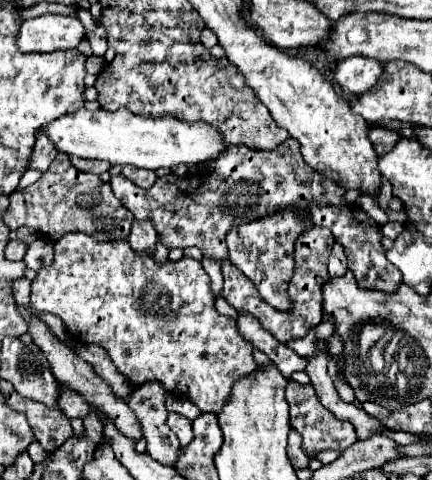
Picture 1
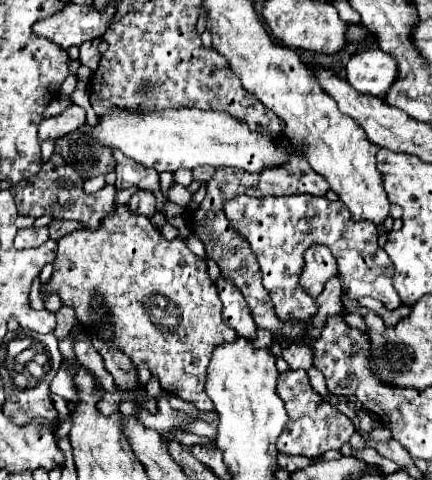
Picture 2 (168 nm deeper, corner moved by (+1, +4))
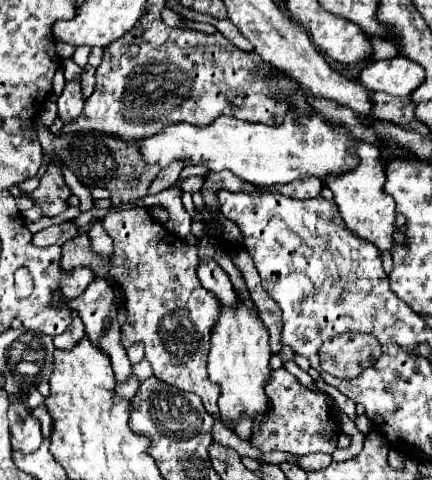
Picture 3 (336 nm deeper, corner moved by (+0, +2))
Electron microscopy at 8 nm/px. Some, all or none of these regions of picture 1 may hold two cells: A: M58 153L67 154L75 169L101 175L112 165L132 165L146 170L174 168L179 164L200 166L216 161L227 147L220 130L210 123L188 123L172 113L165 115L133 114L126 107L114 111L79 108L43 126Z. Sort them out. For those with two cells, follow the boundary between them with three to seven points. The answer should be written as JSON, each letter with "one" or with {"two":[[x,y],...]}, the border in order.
{"A":{"two":[[69,157],[76,156],[106,160],[111,165]]}}

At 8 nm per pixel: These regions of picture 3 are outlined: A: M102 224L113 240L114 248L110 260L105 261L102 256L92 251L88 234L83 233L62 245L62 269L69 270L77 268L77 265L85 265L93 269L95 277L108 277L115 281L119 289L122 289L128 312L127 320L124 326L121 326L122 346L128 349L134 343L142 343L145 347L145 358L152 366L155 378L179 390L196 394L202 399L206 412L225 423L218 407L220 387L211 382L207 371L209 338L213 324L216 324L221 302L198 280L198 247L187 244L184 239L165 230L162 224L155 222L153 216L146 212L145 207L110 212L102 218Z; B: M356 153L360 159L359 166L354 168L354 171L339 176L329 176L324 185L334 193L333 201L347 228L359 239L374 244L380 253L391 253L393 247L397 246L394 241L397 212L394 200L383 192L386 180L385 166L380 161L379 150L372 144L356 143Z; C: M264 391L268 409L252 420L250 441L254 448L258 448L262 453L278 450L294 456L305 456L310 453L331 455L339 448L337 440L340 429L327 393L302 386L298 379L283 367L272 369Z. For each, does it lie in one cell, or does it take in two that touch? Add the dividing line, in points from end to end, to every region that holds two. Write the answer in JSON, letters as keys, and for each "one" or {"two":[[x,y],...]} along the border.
{"A":"one","B":"one","C":"one"}

